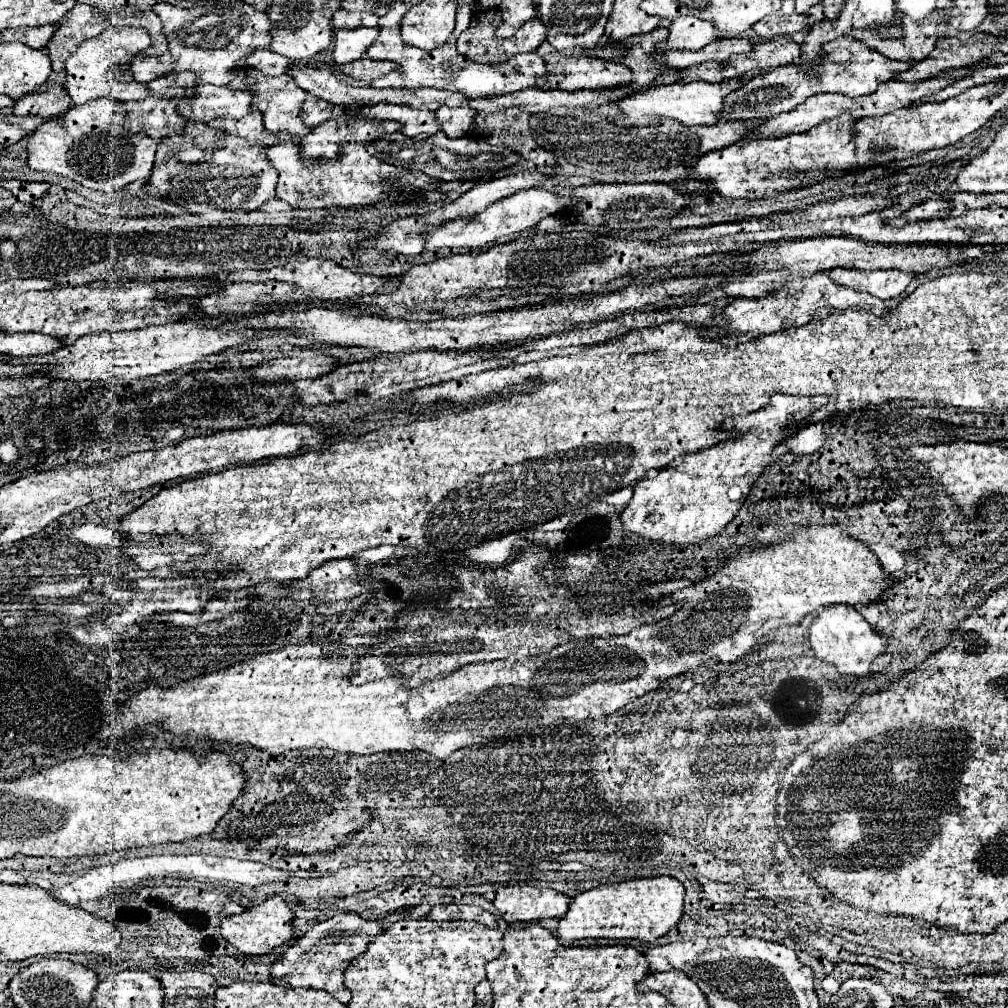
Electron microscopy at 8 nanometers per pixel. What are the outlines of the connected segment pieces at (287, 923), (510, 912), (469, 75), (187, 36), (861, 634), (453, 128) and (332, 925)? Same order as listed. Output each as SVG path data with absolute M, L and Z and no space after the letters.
M268 897L266 901L244 909L240 915L232 915L222 919L220 935L232 943L244 955L266 955L272 949L288 943L292 939L292 909L282 897Z
M508 885L508 887L498 887L496 899L492 901L498 913L506 923L528 923L528 921L538 921L546 917L564 917L570 905L570 899L554 889L544 889L544 887L532 887L532 885Z
M392 1L390 9L386 15L379 18L378 27L380 35L376 43L366 51L366 57L378 57L378 59L388 59L400 65L400 69L376 79L372 87L394 87L394 89L416 89L416 87L432 87L432 89L448 89L448 91L458 91L468 99L478 99L478 97L498 97L498 95L508 95L514 91L522 91L528 87L536 87L538 77L546 77L548 69L544 59L538 53L522 53L512 57L508 63L502 65L482 65L474 63L466 57L462 57L455 51L455 41L452 37L442 45L432 51L424 51L412 45L406 45L400 37L400 21L411 8L411 3Z
M168 3L154 5L154 13L162 19L164 33L170 39L168 51L160 57L132 57L130 71L132 77L140 83L164 77L168 73L192 71L196 75L196 85L228 85L240 69L244 69L244 59L256 49L268 49L272 43L270 31L274 23L268 19L268 13L254 11L246 3L212 3L196 5L190 9L180 9Z
M832 605L822 609L814 617L808 633L810 633L810 645L816 657L826 663L834 663L838 671L844 675L856 675L856 677L868 675L868 667L874 661L874 657L886 651L886 639L878 635L868 625L868 621L848 605Z
M440 107L436 111L436 121L440 125L440 129L446 133L446 137L456 139L456 137L464 137L470 131L472 119L476 117L478 111L474 109L450 109L450 107Z
M338 913L322 923L316 923L306 931L304 937L300 937L294 945L284 947L278 961L270 965L270 977L272 983L280 987L314 987L324 989L326 993L334 995L340 1003L350 1001L350 991L344 987L342 975L352 959L362 955L372 941L372 937L380 935L384 931L382 923L366 921L356 913Z

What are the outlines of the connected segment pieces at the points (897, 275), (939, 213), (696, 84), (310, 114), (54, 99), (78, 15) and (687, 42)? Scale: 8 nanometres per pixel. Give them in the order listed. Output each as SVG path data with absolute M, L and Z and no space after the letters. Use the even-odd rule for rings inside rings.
M836 267L830 271L830 279L852 287L856 291L866 291L884 301L898 297L906 291L912 281L912 273L904 273L898 269L878 269L878 271L858 271L858 269L842 269Z
M944 199L928 200L924 202L924 205L918 205L918 207L912 207L908 213L906 213L906 219L910 221L916 221L916 219L932 219L932 217L948 217L948 209L950 209L950 203L944 201Z
M740 77L724 79L720 83L692 81L692 83L672 83L672 85L652 87L648 91L634 93L632 97L618 101L616 105L622 109L622 113L616 117L616 123L622 127L644 127L644 125L658 125L662 117L670 117L684 125L712 125L720 121L726 95L730 95L740 87L742 87Z
M306 95L304 103L304 123L308 127L316 127L328 119L338 119L344 113L344 107L336 107L332 103L324 103L322 99L316 99L314 95Z
M52 87L48 91L34 91L14 103L14 115L38 115L42 119L60 119L70 109L70 97L66 89Z
M74 5L74 9L68 13L64 23L58 27L54 37L48 41L48 57L52 61L52 69L58 75L64 75L64 63L66 59L78 49L78 45L88 39L96 37L110 25L110 19L96 13L88 5Z
M680 17L672 21L670 25L670 35L666 39L664 49L688 49L688 51L698 51L700 47L716 41L716 27L710 21L696 19L696 17Z

